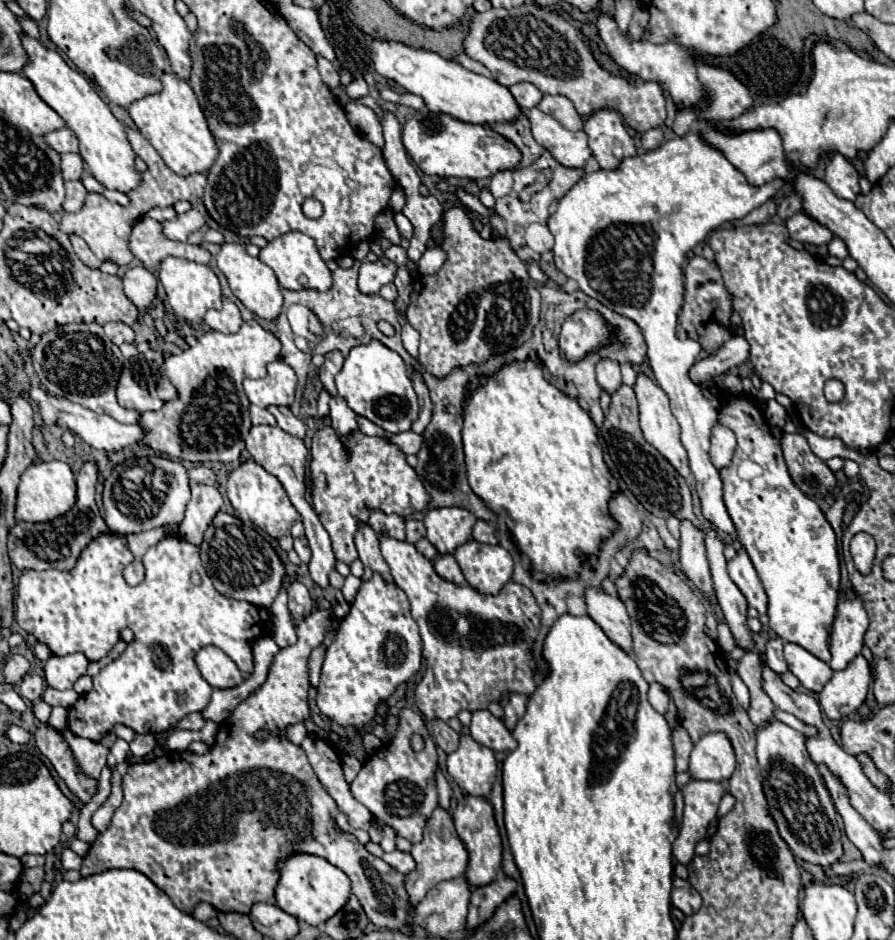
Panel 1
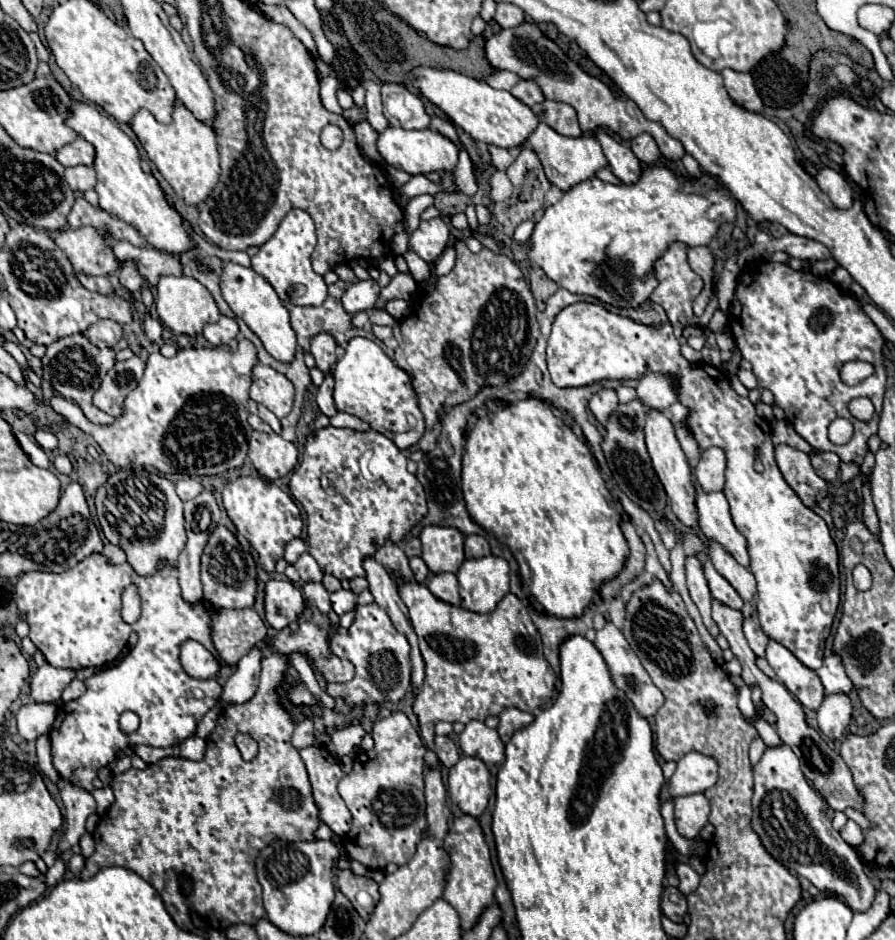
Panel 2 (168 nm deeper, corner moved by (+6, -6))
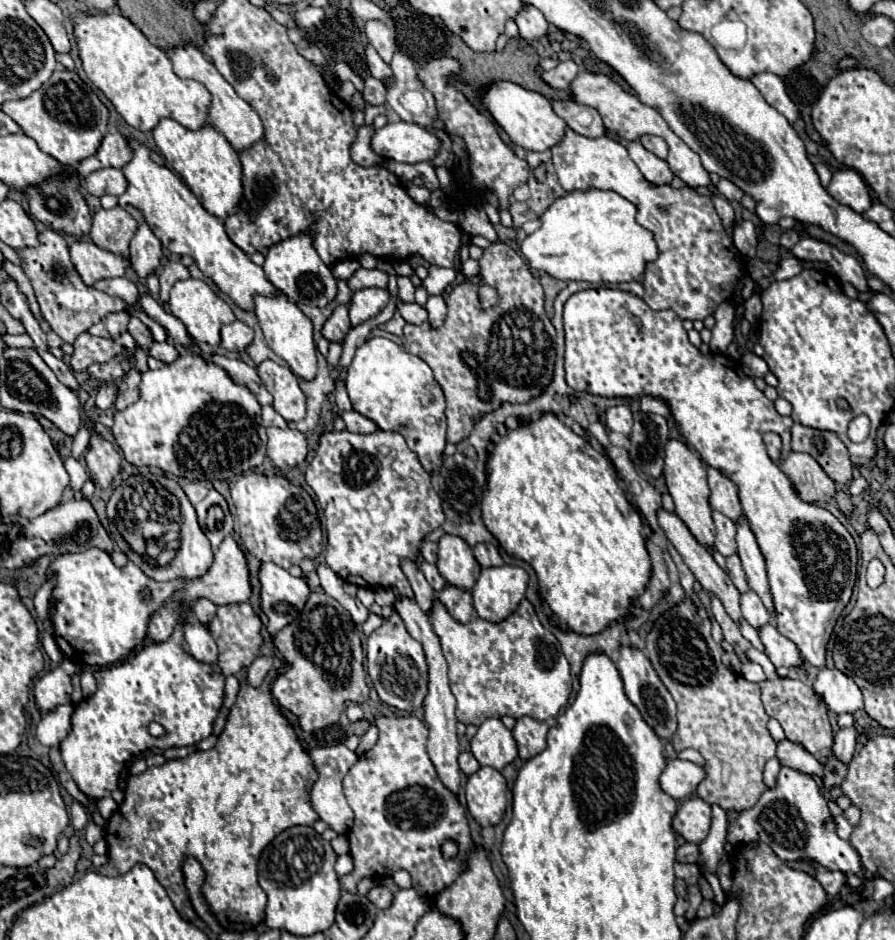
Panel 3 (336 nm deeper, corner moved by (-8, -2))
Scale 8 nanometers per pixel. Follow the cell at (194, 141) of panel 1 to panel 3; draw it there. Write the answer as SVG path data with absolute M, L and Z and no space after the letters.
M161 119L153 129L153 137L167 161L167 167L179 173L179 177L187 183L187 187L211 215L227 219L239 211L239 203L243 199L243 169L237 153L219 131L209 125L199 131L189 131L173 119Z

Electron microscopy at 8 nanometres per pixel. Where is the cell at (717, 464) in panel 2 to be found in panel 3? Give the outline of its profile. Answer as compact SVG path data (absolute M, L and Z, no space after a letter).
M707 467L707 481L709 481L709 505L713 511L719 511L727 515L731 521L741 521L743 519L743 509L739 503L739 495L735 489L735 483L723 477L717 469Z

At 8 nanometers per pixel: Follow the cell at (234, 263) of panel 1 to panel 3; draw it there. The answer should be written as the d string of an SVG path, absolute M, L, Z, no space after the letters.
M279 293L275 297L255 297L255 315L263 329L267 345L281 359L287 361L287 365L297 377L301 377L303 381L313 381L317 375L317 351L313 341L313 325L301 313L301 309L295 303L291 303L283 293Z

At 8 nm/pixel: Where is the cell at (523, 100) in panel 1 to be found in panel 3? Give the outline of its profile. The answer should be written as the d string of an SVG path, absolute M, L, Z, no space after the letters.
M563 61L563 63L559 63L555 69L545 71L545 73L543 73L543 79L545 79L551 87L567 91L569 85L571 85L571 81L573 81L577 75L579 75L577 63L575 63L575 61Z

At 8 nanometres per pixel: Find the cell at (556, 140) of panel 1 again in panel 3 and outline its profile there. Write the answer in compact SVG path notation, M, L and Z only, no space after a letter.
M567 129L565 139L551 153L559 183L567 193L587 189L615 191L637 205L637 223L651 231L659 249L659 257L645 265L643 277L643 301L651 309L671 309L681 319L703 321L723 301L735 297L737 283L745 277L745 265L733 243L733 233L721 223L711 197L689 187L653 187L631 161L627 149L607 135L589 139Z

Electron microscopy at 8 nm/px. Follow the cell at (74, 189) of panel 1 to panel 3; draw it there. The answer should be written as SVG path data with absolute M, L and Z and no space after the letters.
M117 205L109 211L99 209L95 213L89 237L97 247L129 259L129 241L135 235L135 229L137 221Z

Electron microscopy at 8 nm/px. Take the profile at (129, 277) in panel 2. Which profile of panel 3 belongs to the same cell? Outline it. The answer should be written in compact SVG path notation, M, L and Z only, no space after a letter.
M127 205L125 209L127 213L131 213L131 217L139 221L139 229L135 237L131 239L131 267L135 269L139 277L147 277L151 271L157 269L161 261L161 241L155 237L151 227L145 223L143 213L137 207Z

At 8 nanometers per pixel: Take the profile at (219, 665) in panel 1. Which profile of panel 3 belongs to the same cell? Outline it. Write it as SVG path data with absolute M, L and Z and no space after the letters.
M193 623L183 625L183 639L185 639L187 653L191 653L195 659L215 663L217 645L211 633L203 625L193 625Z

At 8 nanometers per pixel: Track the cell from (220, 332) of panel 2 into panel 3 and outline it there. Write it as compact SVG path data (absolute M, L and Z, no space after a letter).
M233 321L229 325L223 325L221 329L221 345L227 351L243 353L251 341L253 341L253 329L241 321Z

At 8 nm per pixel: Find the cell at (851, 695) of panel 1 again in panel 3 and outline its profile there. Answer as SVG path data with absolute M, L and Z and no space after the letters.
M853 727L837 731L835 737L833 737L833 755L839 761L849 763L851 757L853 757L853 753L855 753L855 743L857 743L857 733L855 733Z

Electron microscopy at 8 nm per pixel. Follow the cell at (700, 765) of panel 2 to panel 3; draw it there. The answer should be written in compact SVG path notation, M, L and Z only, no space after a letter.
M667 757L667 765L659 777L659 787L673 799L685 799L695 793L697 785L705 779L705 769L683 759Z

